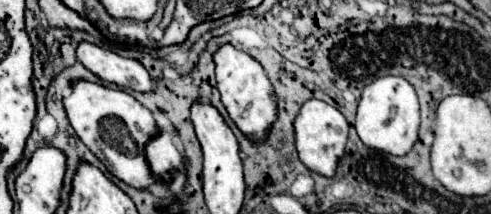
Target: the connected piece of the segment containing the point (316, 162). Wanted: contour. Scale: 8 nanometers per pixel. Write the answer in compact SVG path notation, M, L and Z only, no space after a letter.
M312 98L302 106L302 110L294 122L294 128L296 128L296 148L298 148L302 164L312 172L318 172L322 176L332 178L336 172L338 160L344 154L346 140L348 140L346 118L334 106Z

